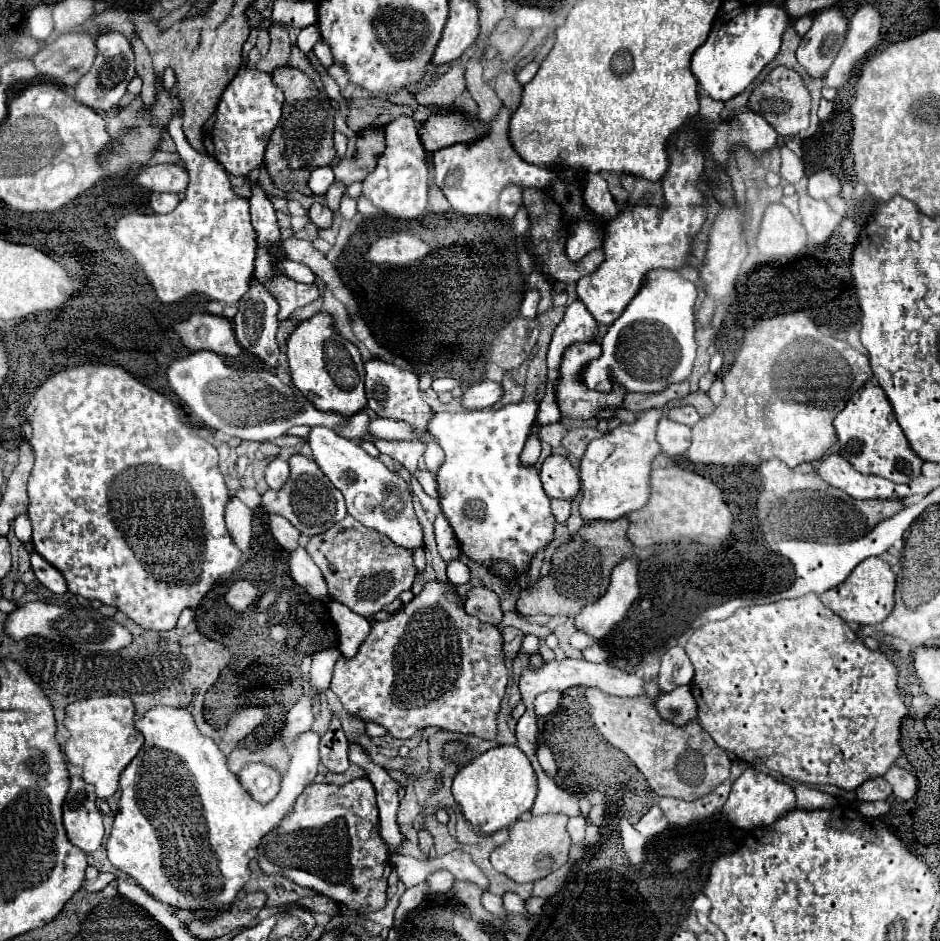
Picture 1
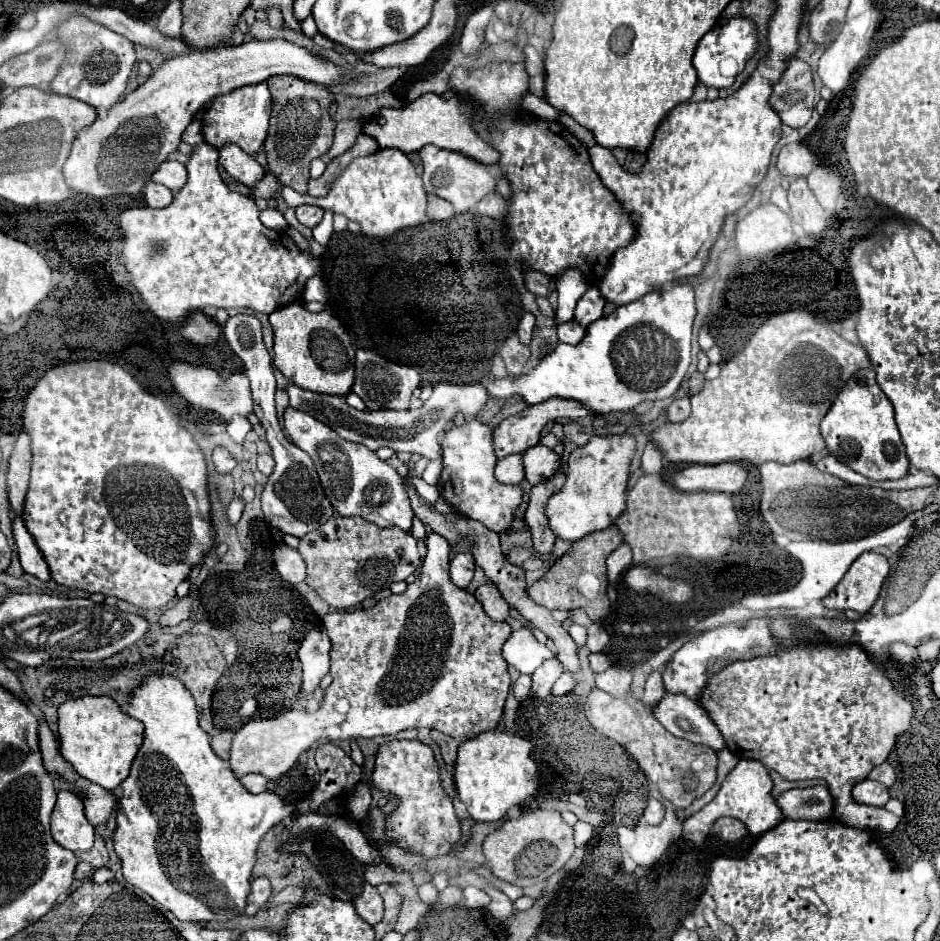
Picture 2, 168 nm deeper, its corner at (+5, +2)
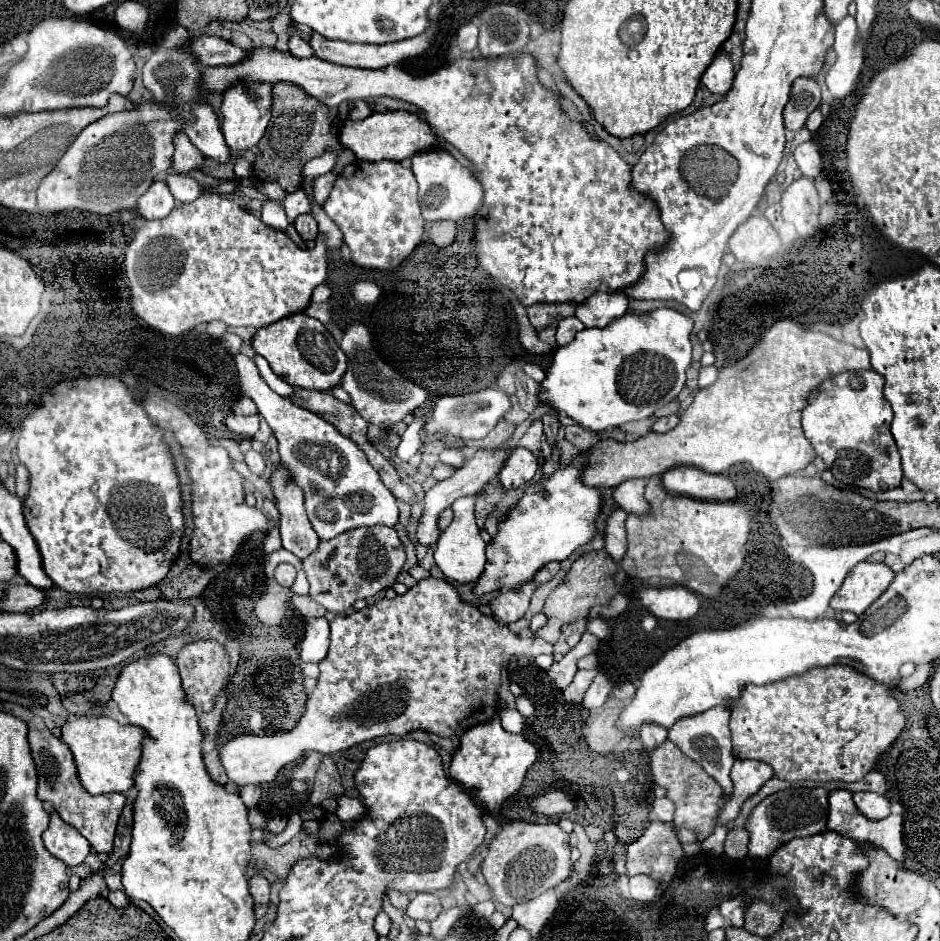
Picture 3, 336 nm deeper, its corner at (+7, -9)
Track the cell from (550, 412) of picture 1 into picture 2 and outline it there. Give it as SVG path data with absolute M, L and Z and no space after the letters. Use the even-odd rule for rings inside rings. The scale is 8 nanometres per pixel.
M593 285L591 289L585 291L585 295L579 299L577 309L575 309L575 321L579 321L579 325L587 327L589 323L597 321L603 315L603 305L605 299L599 293L599 287Z

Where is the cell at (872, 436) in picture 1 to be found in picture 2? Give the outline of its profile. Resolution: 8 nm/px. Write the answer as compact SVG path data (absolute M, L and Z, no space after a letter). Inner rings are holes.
M869 367L857 371L845 383L827 415L821 419L819 429L831 455L869 479L901 479L909 473L909 459L893 419L893 405L877 385L875 373Z

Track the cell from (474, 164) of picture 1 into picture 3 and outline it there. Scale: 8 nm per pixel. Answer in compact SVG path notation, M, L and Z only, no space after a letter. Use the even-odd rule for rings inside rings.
M429 150L411 158L411 170L419 182L419 204L423 218L433 220L463 220L477 214L483 204L483 186L465 166L461 166L447 150Z

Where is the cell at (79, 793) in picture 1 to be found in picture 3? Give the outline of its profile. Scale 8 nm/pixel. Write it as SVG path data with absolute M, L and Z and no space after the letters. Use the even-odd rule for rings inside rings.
M51 812L51 824L43 834L45 848L59 860L63 860L67 866L79 866L87 858L91 846L87 840L71 826L67 824L57 812Z

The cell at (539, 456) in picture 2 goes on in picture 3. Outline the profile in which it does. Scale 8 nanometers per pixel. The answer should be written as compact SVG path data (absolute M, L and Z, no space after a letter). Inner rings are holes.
M515 448L515 450L511 450L511 454L507 458L507 462L499 474L499 480L505 490L521 488L533 480L537 470L539 470L537 456L525 448Z

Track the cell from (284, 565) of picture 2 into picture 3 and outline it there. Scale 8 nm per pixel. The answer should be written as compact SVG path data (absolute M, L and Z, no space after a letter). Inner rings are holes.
M279 564L277 568L275 568L275 580L281 584L281 586L285 586L285 588L291 588L293 586L293 582L295 582L295 576L297 576L297 570L295 570L295 566L291 566L291 564Z

